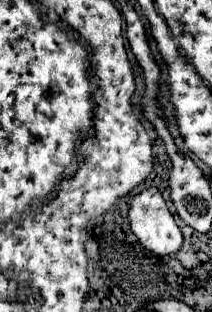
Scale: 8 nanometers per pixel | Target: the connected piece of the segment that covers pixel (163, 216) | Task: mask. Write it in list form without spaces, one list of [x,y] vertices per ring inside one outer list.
[[[157,187],[143,189],[129,201],[129,225],[143,247],[157,255],[171,255],[183,243],[181,229],[177,227],[163,195]]]

